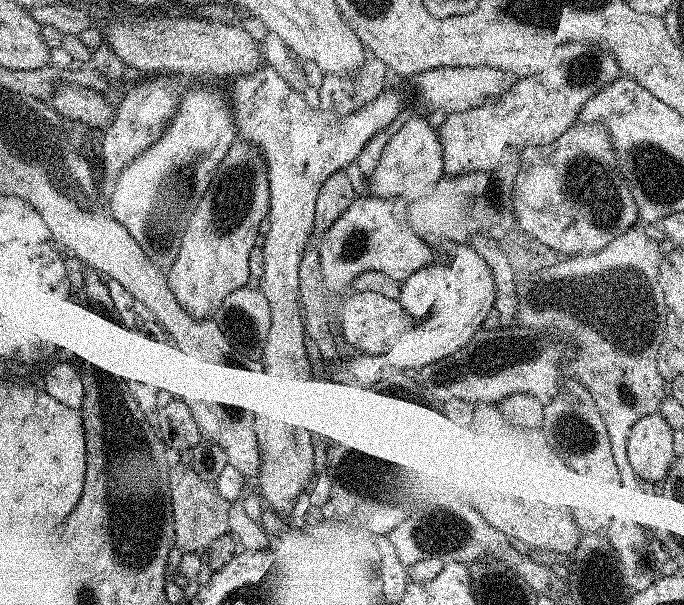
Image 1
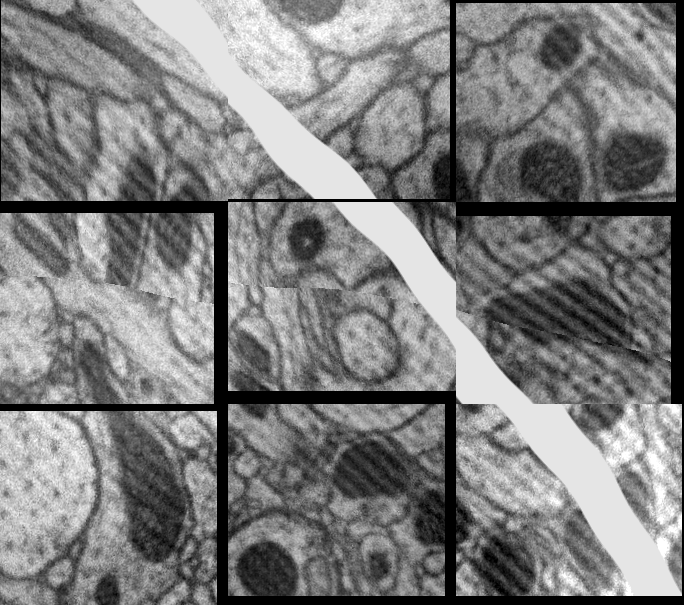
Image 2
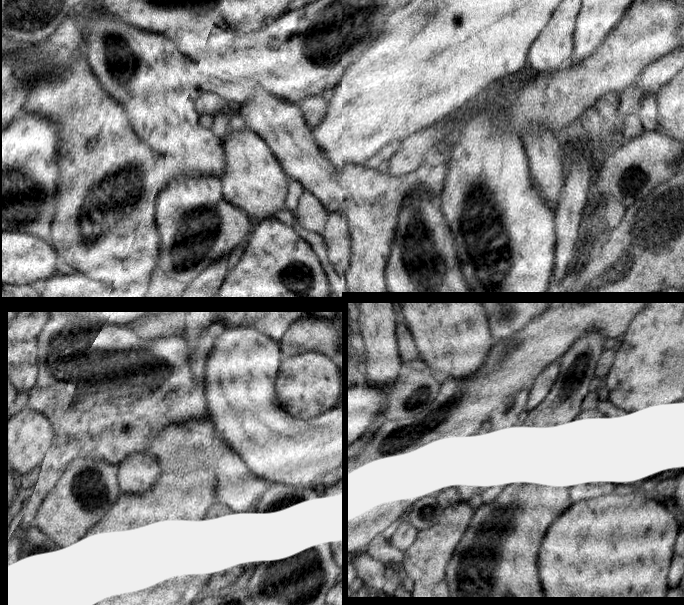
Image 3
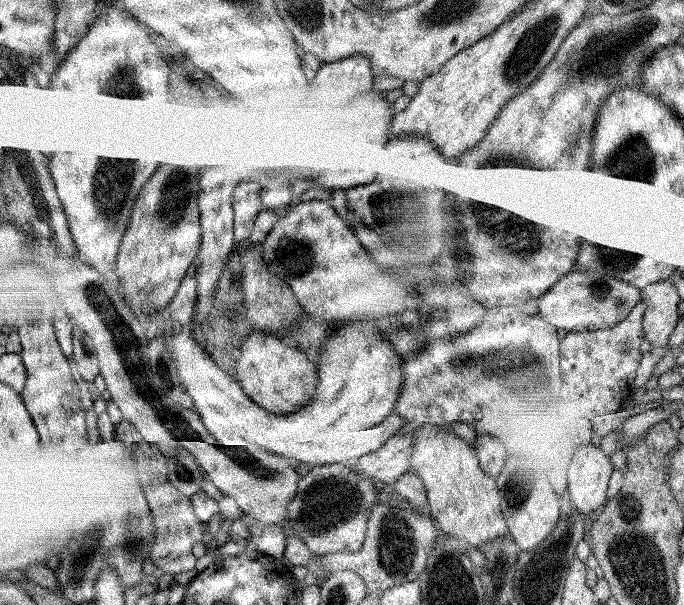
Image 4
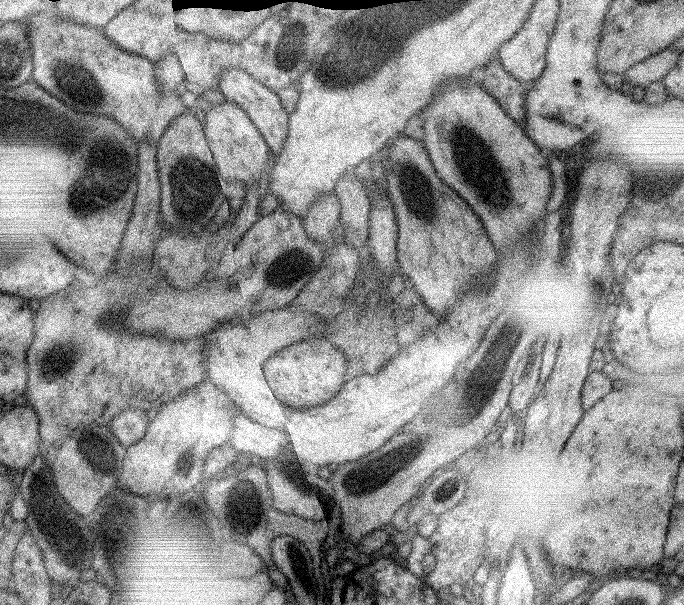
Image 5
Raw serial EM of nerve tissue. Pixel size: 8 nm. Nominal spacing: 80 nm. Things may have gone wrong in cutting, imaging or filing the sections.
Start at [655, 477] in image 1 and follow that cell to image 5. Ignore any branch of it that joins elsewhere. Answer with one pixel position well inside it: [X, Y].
[14, 437]

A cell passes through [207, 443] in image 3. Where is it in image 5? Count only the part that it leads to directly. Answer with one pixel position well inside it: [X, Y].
[250, 437]

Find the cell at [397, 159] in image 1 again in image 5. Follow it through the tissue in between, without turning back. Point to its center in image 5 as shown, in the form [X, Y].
[240, 153]

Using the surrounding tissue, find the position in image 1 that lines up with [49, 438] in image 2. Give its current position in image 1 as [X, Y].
[48, 428]

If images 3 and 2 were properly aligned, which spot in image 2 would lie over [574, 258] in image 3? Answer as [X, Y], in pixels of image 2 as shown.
[60, 219]

